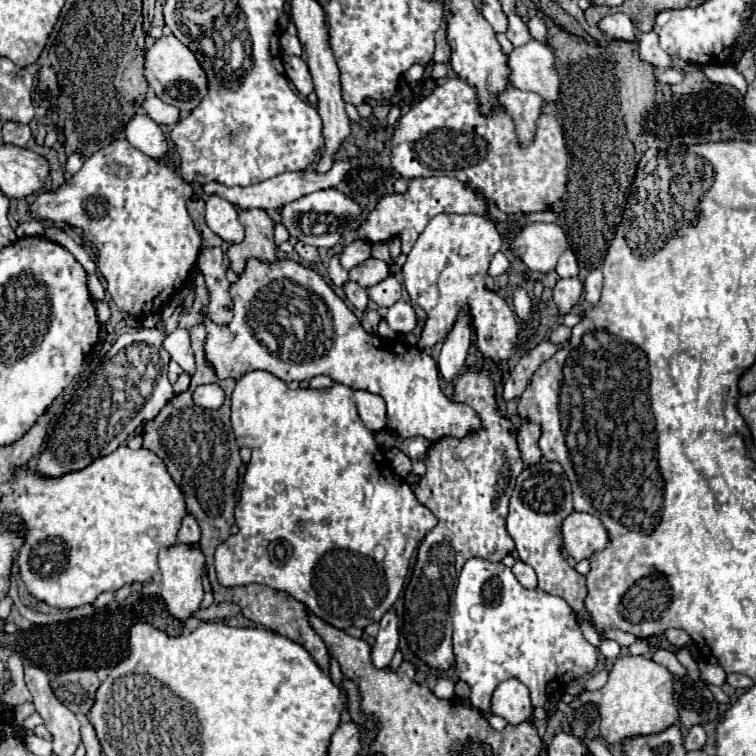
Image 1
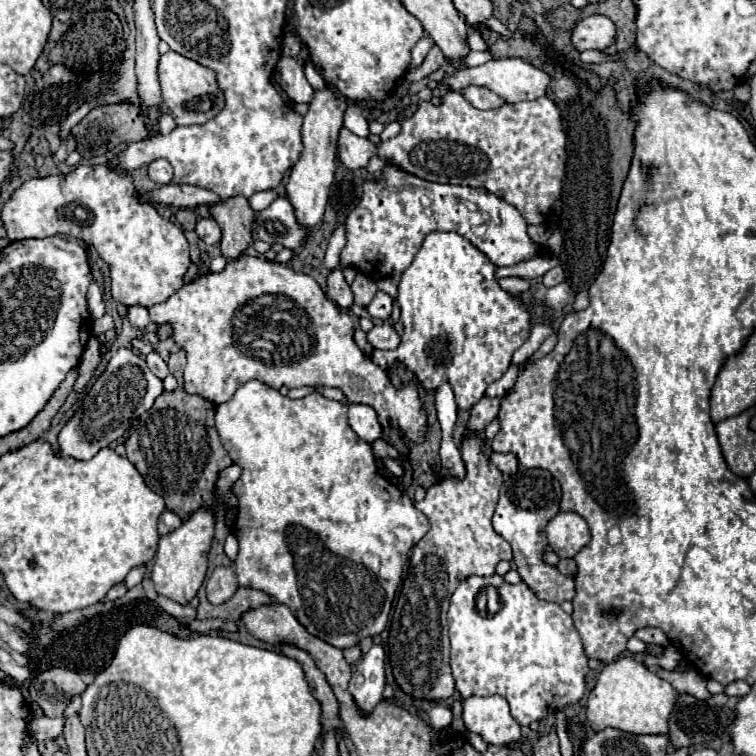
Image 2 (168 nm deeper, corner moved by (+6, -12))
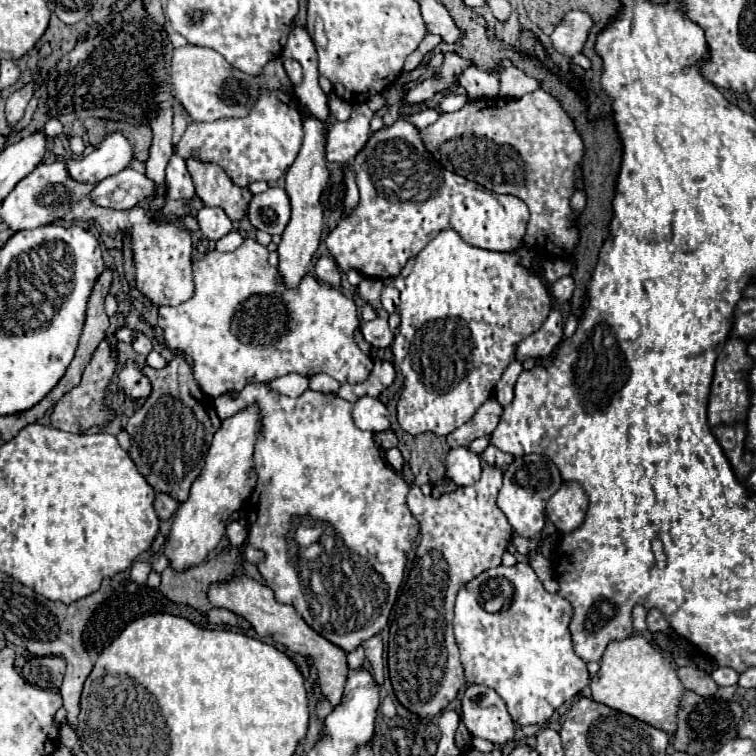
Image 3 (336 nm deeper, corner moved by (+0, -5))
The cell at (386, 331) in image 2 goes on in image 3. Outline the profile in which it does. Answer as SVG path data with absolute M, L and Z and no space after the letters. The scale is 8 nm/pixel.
M377 317L373 321L363 323L361 333L363 333L365 341L377 349L387 349L393 343L393 331L389 329L387 319L383 319L383 317Z

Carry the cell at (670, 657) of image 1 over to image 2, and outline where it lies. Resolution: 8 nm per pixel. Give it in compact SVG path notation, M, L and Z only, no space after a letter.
M659 670L657 672L663 680L667 680L677 692L681 694L691 694L699 700L707 700L711 694L705 688L705 676L699 674L697 670L687 670L687 672L669 672L669 670Z

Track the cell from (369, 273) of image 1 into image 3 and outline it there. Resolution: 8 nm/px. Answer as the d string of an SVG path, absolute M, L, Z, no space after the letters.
M363 277L363 281L359 283L357 289L359 289L359 295L363 297L363 301L373 305L375 309L379 307L379 295L381 295L381 289L383 289L383 281L381 279Z

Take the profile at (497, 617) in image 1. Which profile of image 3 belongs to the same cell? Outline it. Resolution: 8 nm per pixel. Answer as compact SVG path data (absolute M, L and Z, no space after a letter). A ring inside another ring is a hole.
M517 563L513 567L499 565L483 571L457 593L455 603L453 629L467 683L495 689L505 699L519 727L533 723L545 725L555 709L579 695L589 683L587 663L579 661L573 649L569 631L571 617L571 603L561 595L547 593L527 563ZM499 577L511 583L513 597L507 609L489 613L481 601L481 587L489 579Z

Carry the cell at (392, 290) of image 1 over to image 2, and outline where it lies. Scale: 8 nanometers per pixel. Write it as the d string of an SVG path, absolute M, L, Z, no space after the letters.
M377 292L375 298L371 300L371 304L367 306L367 312L371 314L371 318L377 318L377 320L389 320L391 308L393 308L393 300L391 300L385 292Z

